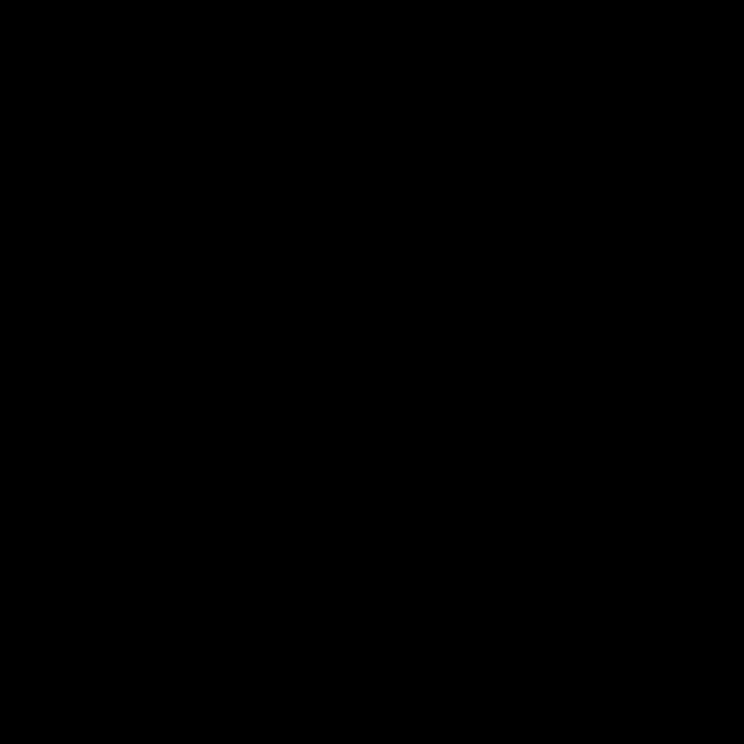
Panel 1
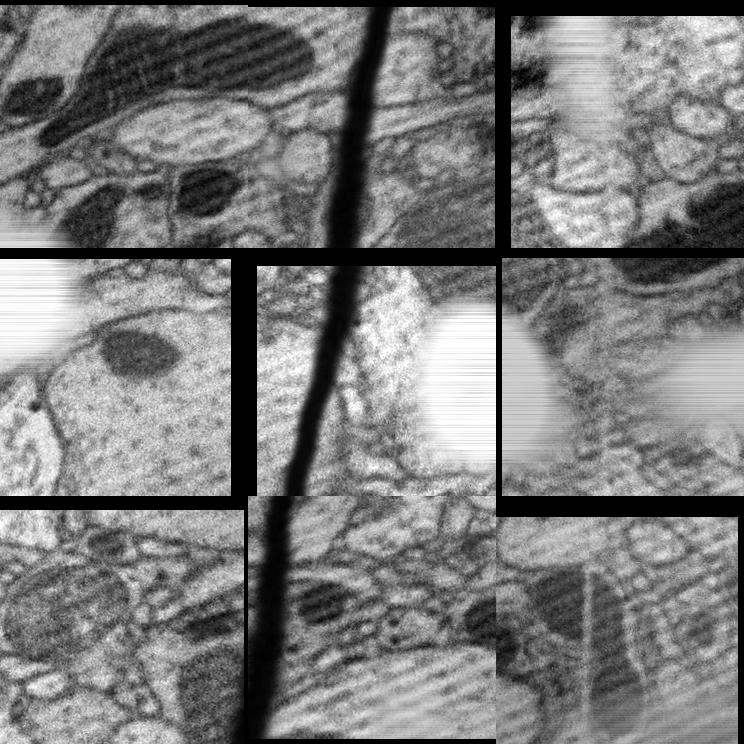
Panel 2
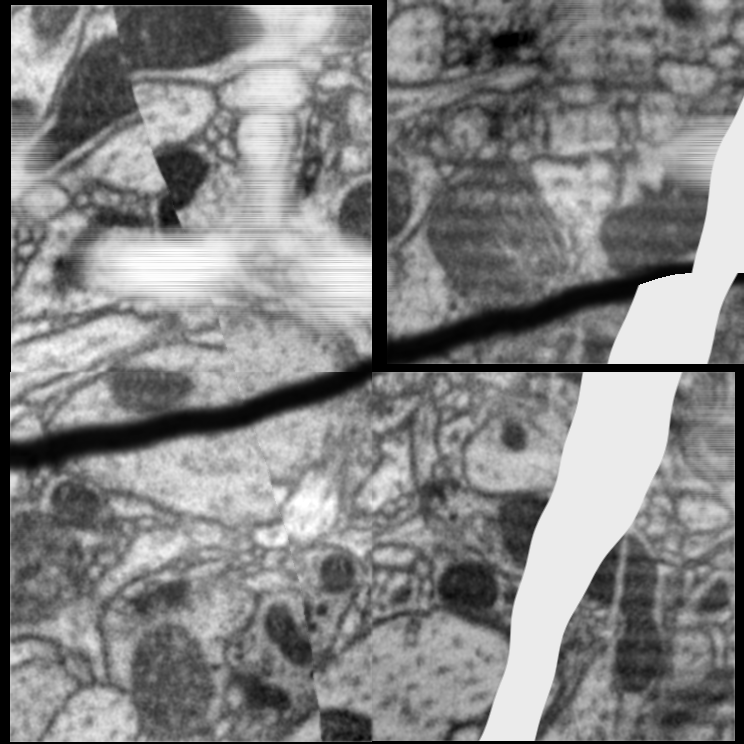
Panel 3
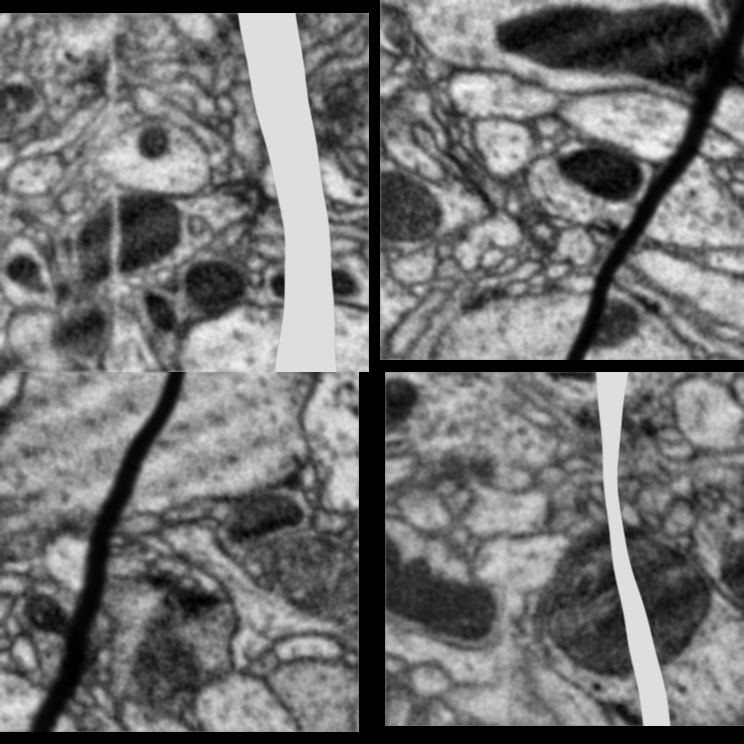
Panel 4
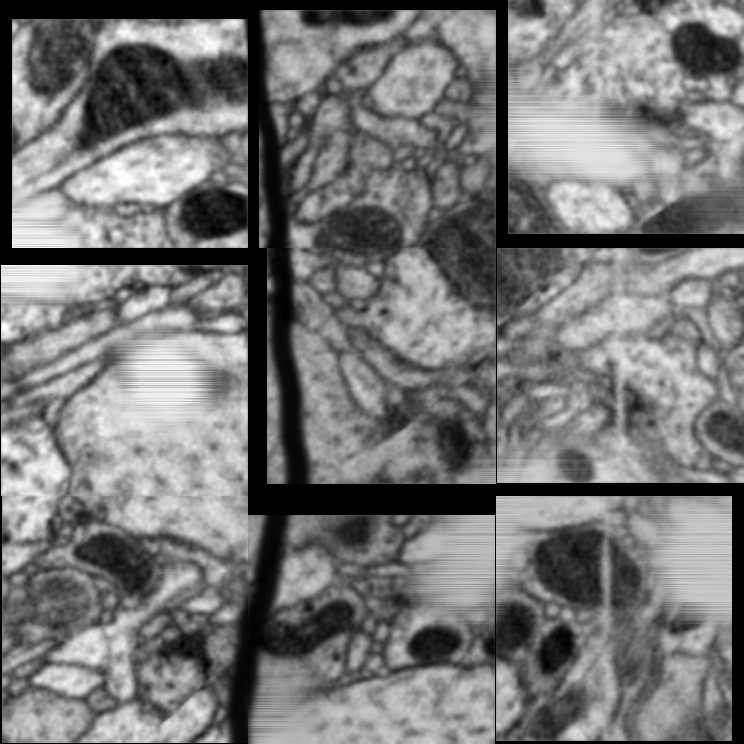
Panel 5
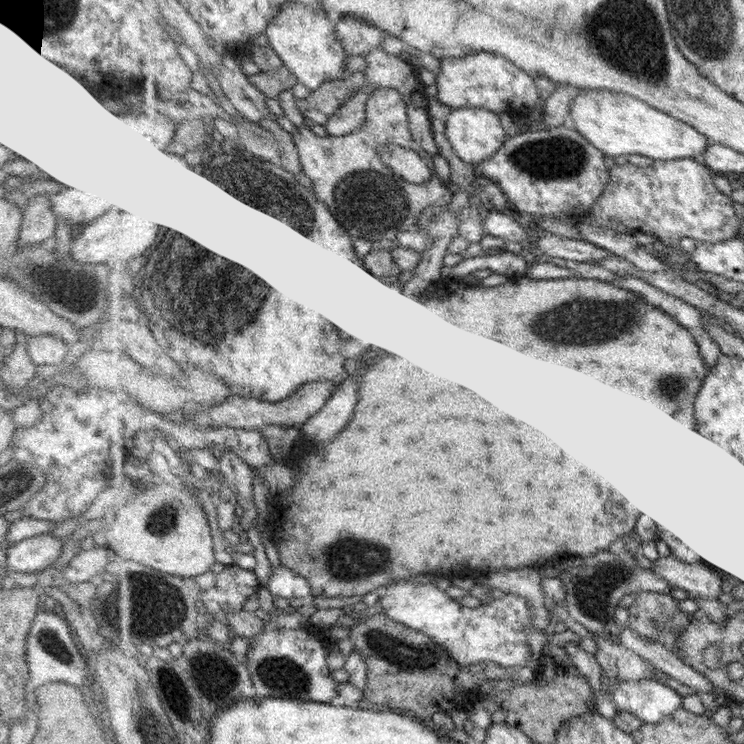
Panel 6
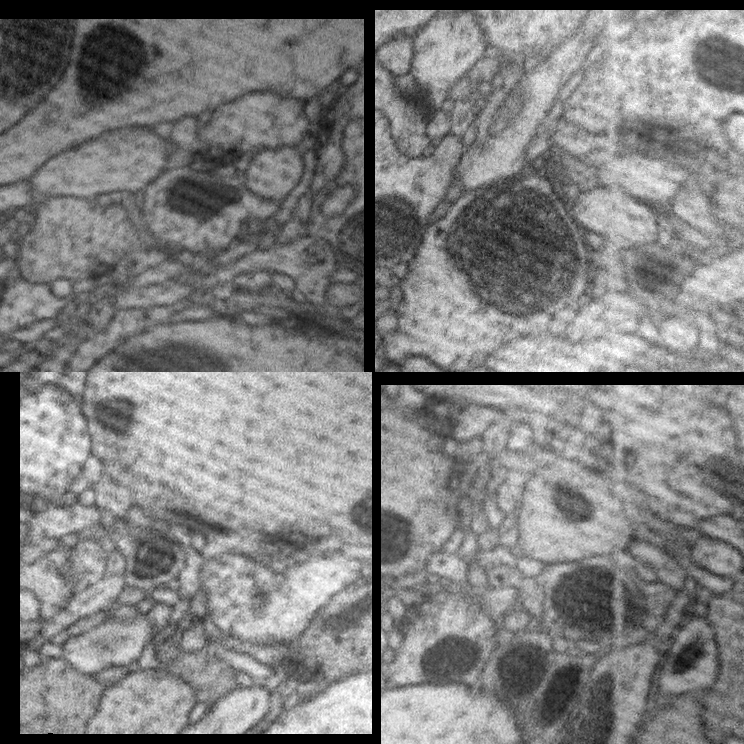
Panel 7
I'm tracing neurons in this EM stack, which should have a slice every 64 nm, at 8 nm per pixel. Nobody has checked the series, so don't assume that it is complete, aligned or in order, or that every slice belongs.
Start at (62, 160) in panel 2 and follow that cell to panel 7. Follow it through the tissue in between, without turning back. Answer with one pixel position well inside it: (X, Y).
(18, 196)

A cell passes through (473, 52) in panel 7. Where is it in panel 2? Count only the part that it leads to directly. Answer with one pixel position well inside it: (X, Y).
(398, 70)

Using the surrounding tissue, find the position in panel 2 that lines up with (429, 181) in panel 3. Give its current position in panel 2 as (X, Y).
(401, 193)

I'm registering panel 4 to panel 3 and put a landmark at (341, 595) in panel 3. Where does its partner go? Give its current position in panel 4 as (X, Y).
(36, 634)

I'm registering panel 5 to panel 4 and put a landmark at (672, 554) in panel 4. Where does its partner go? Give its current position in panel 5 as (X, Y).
(450, 223)

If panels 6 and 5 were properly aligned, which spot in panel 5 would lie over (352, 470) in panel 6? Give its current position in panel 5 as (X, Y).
(344, 437)

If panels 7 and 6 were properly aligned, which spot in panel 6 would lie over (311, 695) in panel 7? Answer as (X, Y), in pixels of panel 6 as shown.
(440, 726)

